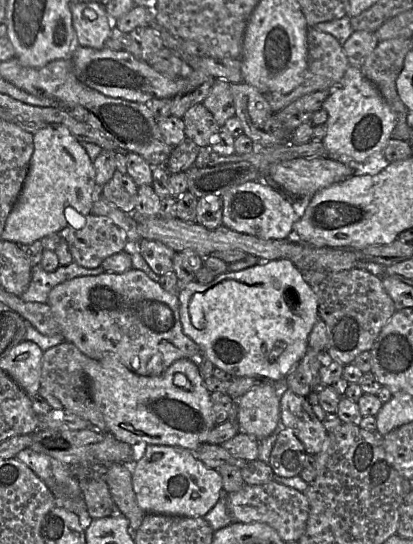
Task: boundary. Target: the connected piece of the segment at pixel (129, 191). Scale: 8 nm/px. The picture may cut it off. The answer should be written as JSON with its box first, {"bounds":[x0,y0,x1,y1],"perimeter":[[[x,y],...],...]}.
{"bounds":[100,171,138,214],"perimeter":[[[115,171],[113,177],[102,188],[100,194],[109,202],[128,214],[135,212],[138,186],[127,174]]]}

